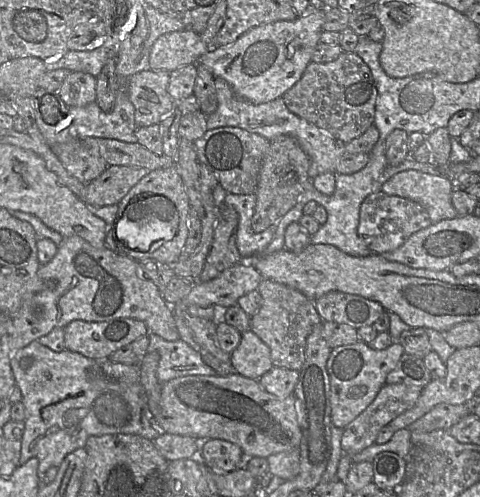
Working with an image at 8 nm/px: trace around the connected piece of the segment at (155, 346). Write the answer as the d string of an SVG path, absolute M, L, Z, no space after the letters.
M148 334L148 353L160 355L157 376L161 384L189 375L216 375L202 359L199 351L182 340L169 341L156 334Z

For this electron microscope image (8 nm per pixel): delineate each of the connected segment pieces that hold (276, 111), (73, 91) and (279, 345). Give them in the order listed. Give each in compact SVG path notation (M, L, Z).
M215 77L217 96L216 110L207 116L207 129L229 126L238 127L246 131L259 134L268 140L280 135L289 135L296 139L310 159L308 175L310 179L325 172L336 172L337 159L346 152L345 143L318 128L304 118L292 113L283 99L277 98L270 102L256 104L240 98L226 80Z
M74 71L58 89L62 101L70 107L85 106L96 99L96 77L85 72Z
M263 279L256 291L262 297L262 304L258 312L250 316L250 331L270 348L274 367L299 371L305 361L307 338L314 327L322 322L314 300L294 288L269 279Z

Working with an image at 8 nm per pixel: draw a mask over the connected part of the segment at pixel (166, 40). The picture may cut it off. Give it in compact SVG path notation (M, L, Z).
M190 29L164 33L151 47L150 68L170 72L180 66L196 64L212 46Z

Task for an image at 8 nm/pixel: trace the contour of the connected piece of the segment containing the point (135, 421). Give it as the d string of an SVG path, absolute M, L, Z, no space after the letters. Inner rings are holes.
M38 341L17 350L11 357L11 369L16 386L21 390L21 402L25 406L25 430L21 437L20 465L30 458L38 460L38 477L44 479L51 467L59 467L64 458L84 448L89 437L108 434L135 434L154 441L161 431L154 425L149 410L148 398L140 384L127 385L108 378L98 361L77 352L56 352Z

